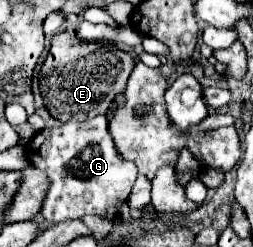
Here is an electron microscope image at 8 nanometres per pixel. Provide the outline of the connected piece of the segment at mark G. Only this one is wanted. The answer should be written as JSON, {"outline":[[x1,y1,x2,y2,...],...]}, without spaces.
{"outline":[[103,115,85,123,69,121,57,129,43,129,35,135,35,141,39,143,41,157,29,157,29,161,45,171,51,181,41,209,43,221,71,221,89,213,117,219,117,203,127,201,137,179,137,167,115,153,107,119]]}

